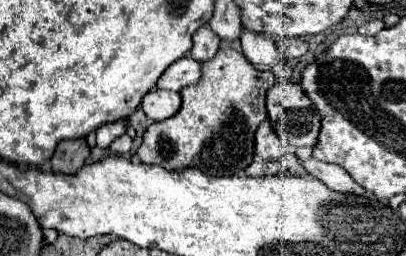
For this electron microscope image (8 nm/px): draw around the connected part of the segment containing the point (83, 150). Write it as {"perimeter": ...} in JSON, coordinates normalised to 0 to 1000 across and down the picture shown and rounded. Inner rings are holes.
{"perimeter":[[[165,543],[150,551],[135,582],[135,605],[126,613],[126,645],[135,676],[160,676],[160,684],[180,684],[190,676],[209,629],[219,621],[219,574],[209,559],[209,543]]]}

